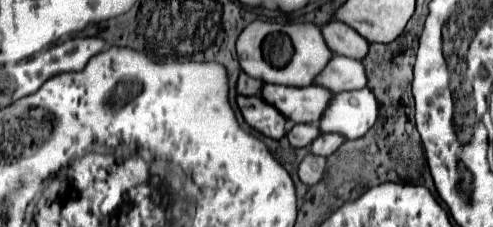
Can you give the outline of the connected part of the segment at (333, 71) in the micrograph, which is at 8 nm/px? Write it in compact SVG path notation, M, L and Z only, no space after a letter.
M334 56L328 66L322 70L322 74L316 78L316 84L328 86L332 94L346 92L346 90L358 90L368 84L364 64L360 60L350 60L346 56Z

